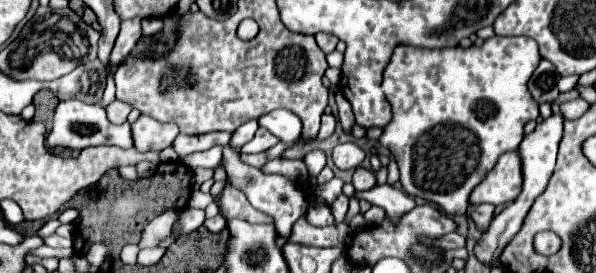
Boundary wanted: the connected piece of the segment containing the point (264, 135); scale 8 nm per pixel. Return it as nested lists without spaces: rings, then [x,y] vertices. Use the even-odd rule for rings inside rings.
[[[259,128],[257,134],[255,134],[255,138],[249,140],[249,142],[241,148],[241,152],[247,152],[247,154],[265,152],[265,150],[269,150],[271,146],[275,146],[277,142],[279,142],[279,138],[277,138],[275,134],[271,134],[267,128]]]

